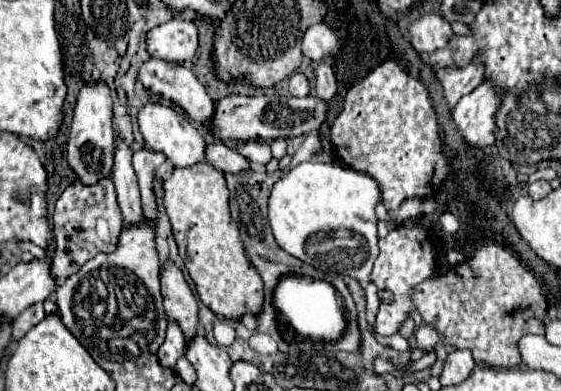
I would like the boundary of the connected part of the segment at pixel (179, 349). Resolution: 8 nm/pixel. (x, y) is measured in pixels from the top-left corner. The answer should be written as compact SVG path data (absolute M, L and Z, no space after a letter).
M169 320L165 342L159 348L159 352L157 352L159 362L163 366L167 366L167 368L173 368L177 358L183 356L183 354L185 354L185 336L183 336L183 330L179 328L179 324L175 320Z

